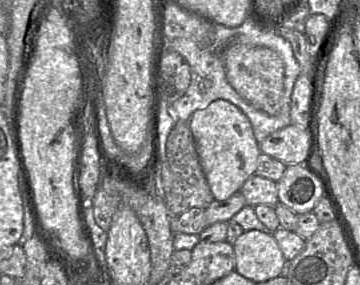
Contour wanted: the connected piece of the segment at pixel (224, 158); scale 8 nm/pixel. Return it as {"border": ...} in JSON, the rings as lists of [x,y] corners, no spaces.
{"border":[[[218,99],[195,111],[188,125],[214,200],[224,201],[239,192],[245,181],[255,174],[257,159],[262,153],[248,117],[229,101]]]}

